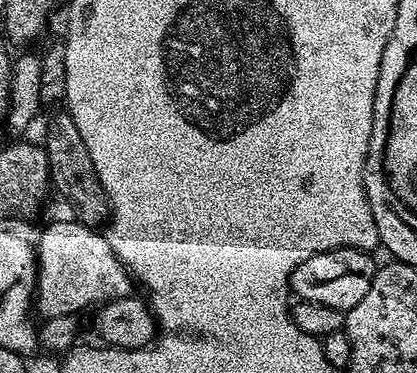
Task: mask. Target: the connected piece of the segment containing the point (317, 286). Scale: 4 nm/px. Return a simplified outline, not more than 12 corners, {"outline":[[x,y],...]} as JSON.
{"outline":[[332,249],[297,265],[294,298],[348,311],[379,268],[365,249]]}

